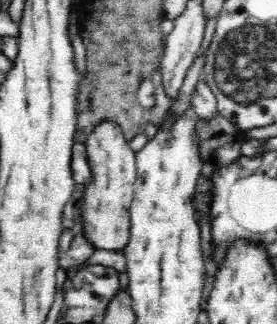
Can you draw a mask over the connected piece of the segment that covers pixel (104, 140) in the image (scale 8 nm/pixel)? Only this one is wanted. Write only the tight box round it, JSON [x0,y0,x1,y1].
[80,122,136,253]

